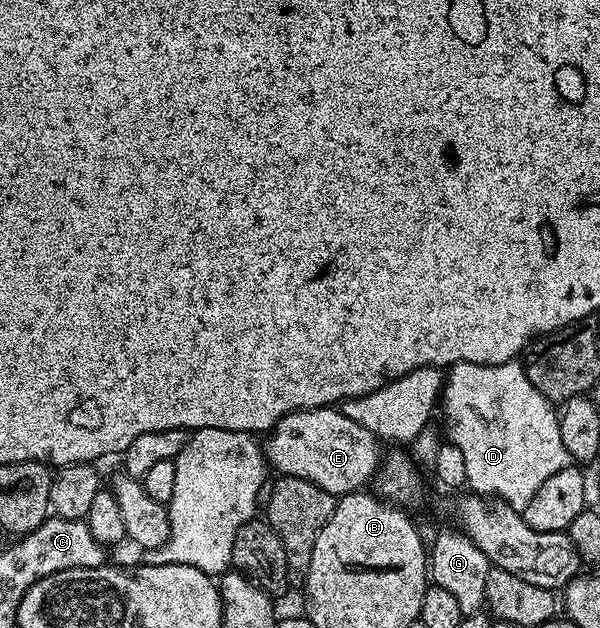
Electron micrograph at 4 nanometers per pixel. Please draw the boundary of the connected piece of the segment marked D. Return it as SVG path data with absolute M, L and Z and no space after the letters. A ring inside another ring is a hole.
M516 360L493 366L458 362L447 374L448 379L444 382L446 438L462 452L462 460L466 464L467 489L524 511L526 504L534 500L534 492L538 492L538 488L546 484L554 472L570 465L566 444L562 444L557 407L546 396L542 396L534 384L530 384L523 365Z

